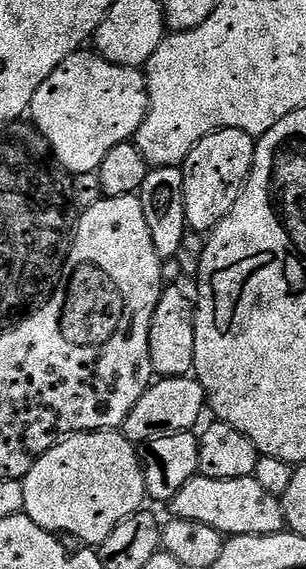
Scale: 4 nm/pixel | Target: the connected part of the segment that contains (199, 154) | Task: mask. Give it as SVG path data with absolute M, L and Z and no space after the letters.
M225 128L203 138L181 164L184 178L184 214L186 227L192 232L208 234L236 206L254 161L255 137L244 130Z

